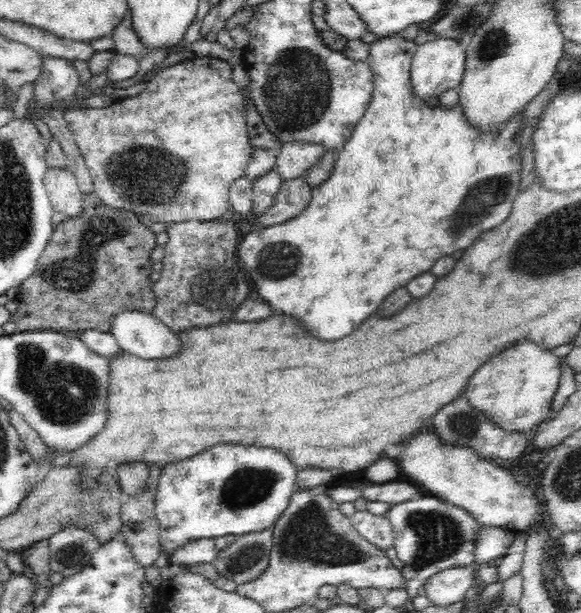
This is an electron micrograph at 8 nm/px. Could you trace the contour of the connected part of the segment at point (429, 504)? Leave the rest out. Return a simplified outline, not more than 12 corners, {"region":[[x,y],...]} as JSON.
{"region":[[428,493],[386,516],[416,597],[426,579],[475,565],[484,525]]}

